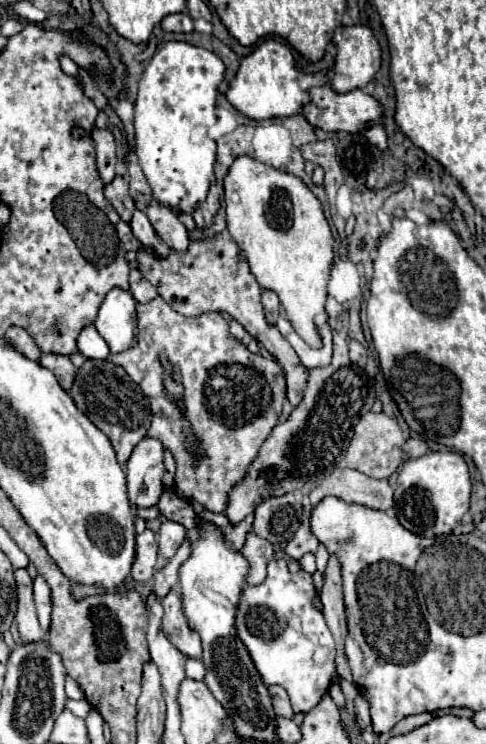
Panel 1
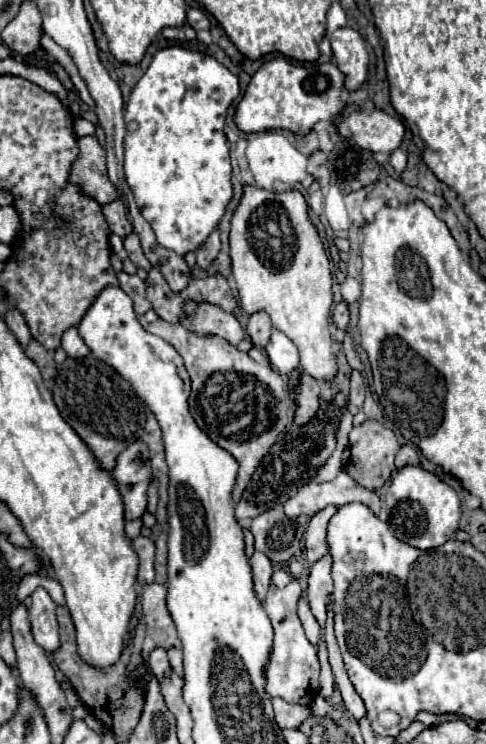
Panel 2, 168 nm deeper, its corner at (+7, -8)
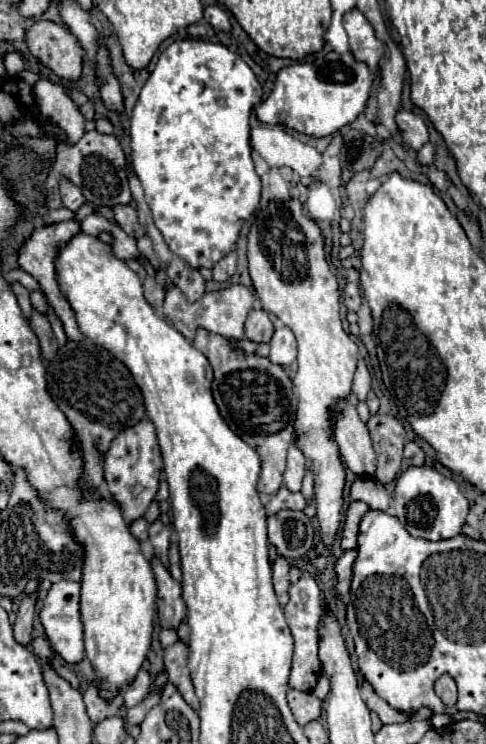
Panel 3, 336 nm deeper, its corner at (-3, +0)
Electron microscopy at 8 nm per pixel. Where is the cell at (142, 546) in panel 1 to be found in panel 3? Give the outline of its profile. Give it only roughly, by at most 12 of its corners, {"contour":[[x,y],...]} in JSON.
{"contour":[[160,519],[148,527],[154,555],[168,567],[170,527]]}

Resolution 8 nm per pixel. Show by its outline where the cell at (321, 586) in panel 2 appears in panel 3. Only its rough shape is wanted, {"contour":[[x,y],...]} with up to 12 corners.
{"contour":[[344,551],[336,561],[338,593],[348,602],[352,565],[358,551]]}

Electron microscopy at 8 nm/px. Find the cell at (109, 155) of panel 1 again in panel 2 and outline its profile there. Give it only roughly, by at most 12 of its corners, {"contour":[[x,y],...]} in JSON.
{"contour":[[80,137],[70,181],[100,205],[118,191],[108,179],[104,147]]}

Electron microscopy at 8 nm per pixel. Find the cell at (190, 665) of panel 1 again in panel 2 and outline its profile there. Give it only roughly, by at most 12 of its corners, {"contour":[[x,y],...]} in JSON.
{"contour":[[170,649],[170,667],[178,677],[184,677],[182,651]]}

